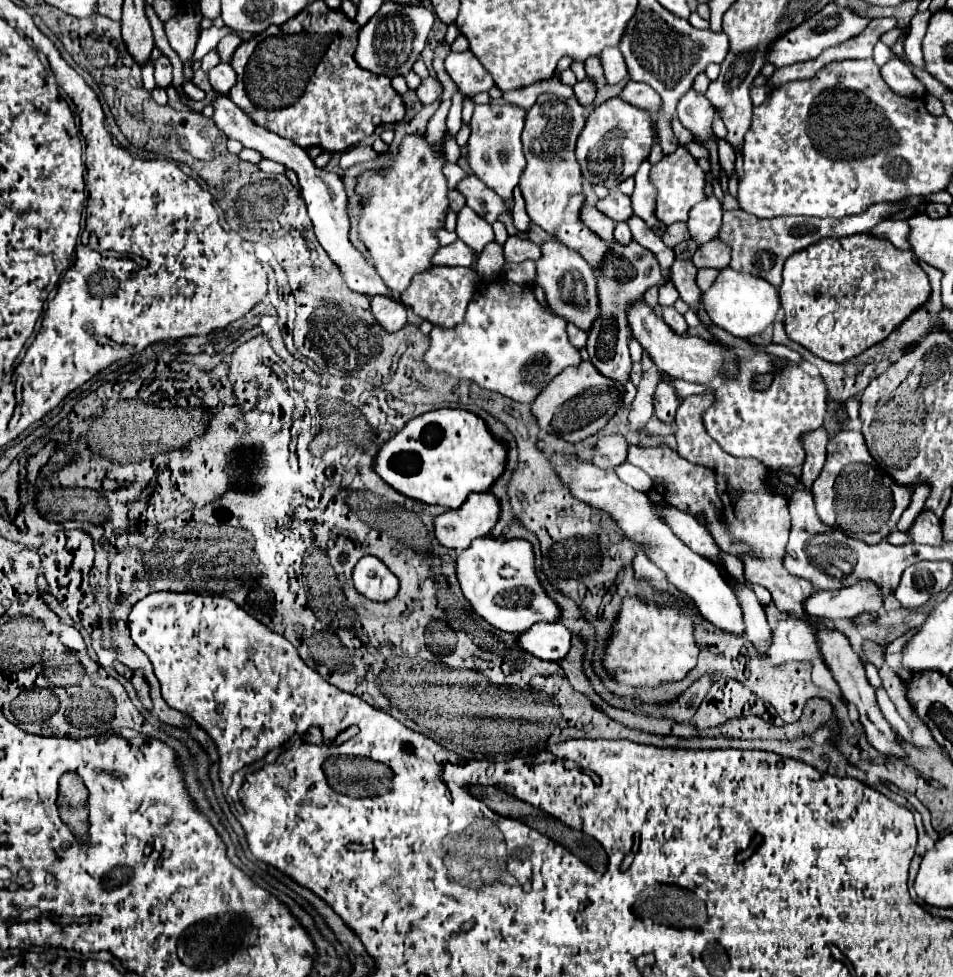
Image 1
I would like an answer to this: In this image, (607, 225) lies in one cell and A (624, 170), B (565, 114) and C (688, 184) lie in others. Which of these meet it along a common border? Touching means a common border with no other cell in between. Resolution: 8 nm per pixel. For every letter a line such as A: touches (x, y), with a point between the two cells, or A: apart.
A: apart
B: touches (588, 227)
C: apart

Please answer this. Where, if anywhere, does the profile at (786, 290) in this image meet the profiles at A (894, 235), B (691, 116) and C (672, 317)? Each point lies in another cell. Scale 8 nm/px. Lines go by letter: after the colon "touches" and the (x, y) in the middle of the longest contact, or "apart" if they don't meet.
A: touches (889, 242)
B: apart
C: apart

